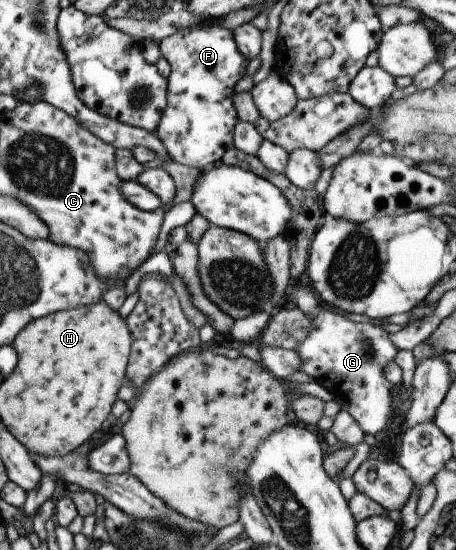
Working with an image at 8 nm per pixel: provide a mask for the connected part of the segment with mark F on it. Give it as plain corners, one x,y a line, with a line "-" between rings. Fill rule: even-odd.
198,24
180,28
170,37
161,40
158,46
160,54
170,66
170,73
167,77
166,106
154,133
166,154
178,164
199,170
217,164
221,156
233,146
232,129
237,121
232,107
233,88
244,76
248,60
238,52
231,30
218,25

